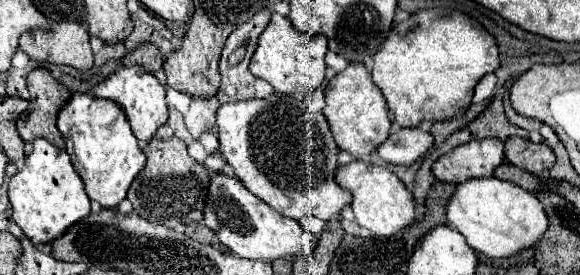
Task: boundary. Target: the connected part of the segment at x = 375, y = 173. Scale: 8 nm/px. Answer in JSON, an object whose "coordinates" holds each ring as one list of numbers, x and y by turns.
{"coordinates":[[355,160,337,172,337,184,353,194,353,212,357,224,369,228,377,238,389,238,415,222,415,200,405,184,387,168]]}

